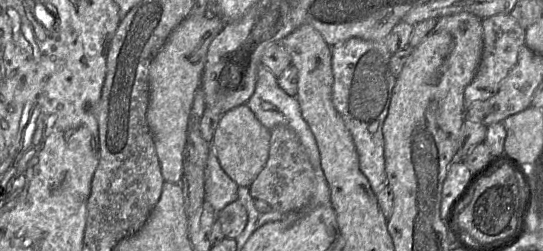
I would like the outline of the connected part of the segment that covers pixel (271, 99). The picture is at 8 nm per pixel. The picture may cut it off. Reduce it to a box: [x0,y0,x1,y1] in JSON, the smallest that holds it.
[246,65,331,209]

